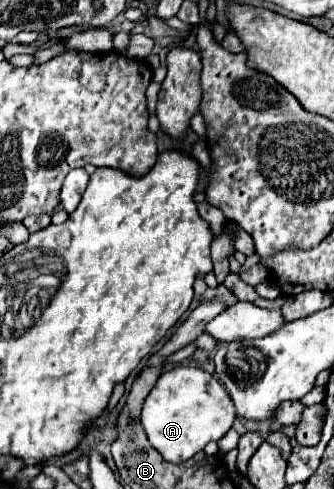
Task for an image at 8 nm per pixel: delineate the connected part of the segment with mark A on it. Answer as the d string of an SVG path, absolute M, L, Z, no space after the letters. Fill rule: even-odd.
M175 367L165 371L143 405L143 427L149 443L169 463L183 463L203 451L209 441L221 439L233 425L235 405L225 387L199 367Z

